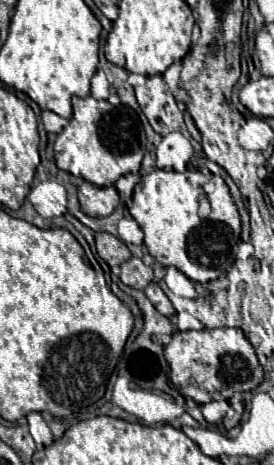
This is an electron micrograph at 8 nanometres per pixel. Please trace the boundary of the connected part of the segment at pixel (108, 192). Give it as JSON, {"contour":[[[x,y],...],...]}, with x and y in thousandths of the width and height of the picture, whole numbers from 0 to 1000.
{"contour":[[[303,389],[281,406],[288,406],[296,449],[325,467],[391,467],[434,441],[434,415],[412,398],[354,402],[354,398],[332,398],[332,394]]]}

